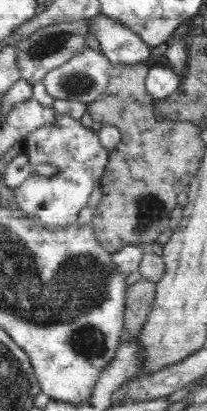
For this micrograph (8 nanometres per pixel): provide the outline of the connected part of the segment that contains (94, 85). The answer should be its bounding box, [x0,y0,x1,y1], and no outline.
[43,48,114,104]

